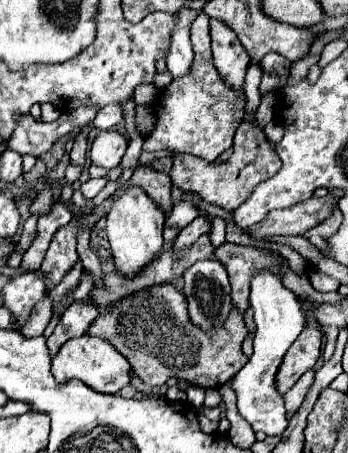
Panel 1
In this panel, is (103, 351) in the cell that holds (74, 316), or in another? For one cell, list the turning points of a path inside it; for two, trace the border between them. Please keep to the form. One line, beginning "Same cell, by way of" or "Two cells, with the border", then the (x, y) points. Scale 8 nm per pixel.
Two cells, with the border (51, 358), (59, 351), (59, 348), (61, 348), (61, 346), (67, 340), (71, 340), (71, 338), (76, 338), (87, 333)

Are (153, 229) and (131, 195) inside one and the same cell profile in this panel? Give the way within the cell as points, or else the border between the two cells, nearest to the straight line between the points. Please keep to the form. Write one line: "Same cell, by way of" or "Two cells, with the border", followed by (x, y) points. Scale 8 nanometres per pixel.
Same cell, by way of (139, 212)

